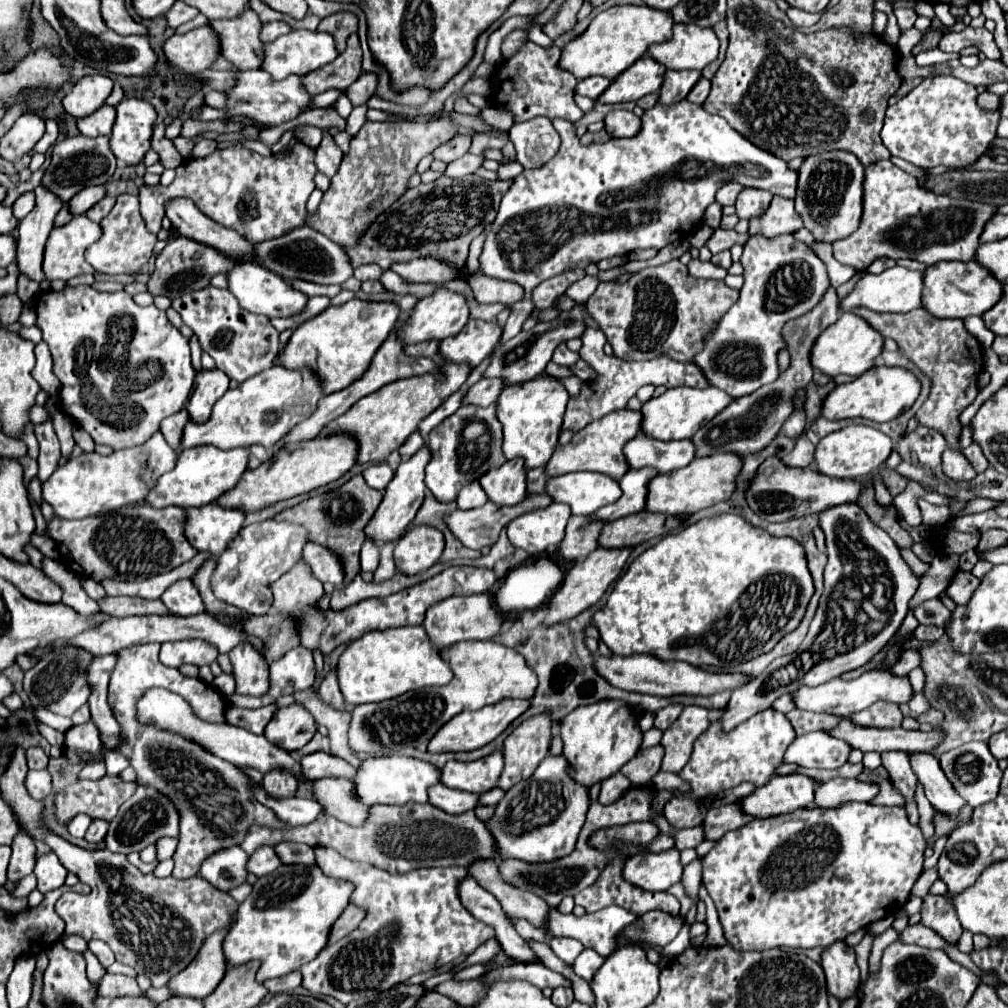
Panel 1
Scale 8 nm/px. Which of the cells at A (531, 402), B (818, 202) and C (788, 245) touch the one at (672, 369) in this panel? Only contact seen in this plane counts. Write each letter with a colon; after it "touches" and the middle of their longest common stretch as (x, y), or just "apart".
A: touches (564, 413)
B: apart
C: touches (702, 371)

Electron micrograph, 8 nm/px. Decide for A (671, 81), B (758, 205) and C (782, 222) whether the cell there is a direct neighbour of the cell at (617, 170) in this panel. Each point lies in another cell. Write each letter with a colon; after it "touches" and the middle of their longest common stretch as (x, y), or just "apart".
A: touches (672, 103)
B: touches (760, 188)
C: touches (783, 196)

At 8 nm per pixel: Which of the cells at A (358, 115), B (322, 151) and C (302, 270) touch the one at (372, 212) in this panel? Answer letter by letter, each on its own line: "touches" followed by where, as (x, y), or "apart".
A: touches (360, 128)
B: touches (338, 167)
C: touches (324, 234)

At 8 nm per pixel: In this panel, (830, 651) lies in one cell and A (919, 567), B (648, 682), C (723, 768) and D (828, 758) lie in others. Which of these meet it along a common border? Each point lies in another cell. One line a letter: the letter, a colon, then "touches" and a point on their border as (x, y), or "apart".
A: touches (909, 567)
B: touches (741, 685)
C: touches (740, 722)
D: apart

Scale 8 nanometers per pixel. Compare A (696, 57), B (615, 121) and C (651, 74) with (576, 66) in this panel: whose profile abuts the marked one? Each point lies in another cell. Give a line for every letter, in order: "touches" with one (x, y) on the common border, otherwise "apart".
A: touches (661, 42)
B: apart
C: touches (629, 66)

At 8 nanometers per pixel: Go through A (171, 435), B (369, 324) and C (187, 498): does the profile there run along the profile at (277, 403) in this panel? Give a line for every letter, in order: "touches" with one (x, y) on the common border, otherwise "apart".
A: touches (182, 434)
B: touches (303, 367)
C: touches (214, 446)

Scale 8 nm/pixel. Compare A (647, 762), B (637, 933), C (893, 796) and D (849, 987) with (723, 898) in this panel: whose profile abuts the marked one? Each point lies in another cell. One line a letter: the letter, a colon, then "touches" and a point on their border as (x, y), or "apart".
A: apart
B: apart
C: touches (884, 805)
D: touches (834, 942)

